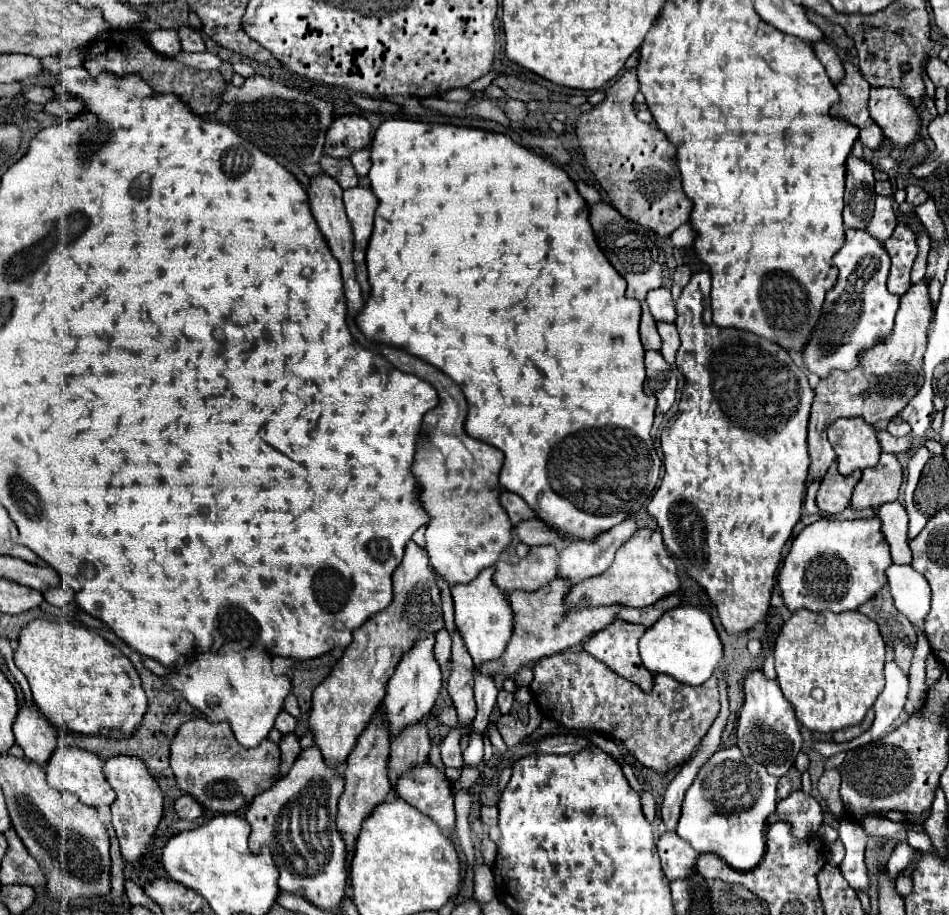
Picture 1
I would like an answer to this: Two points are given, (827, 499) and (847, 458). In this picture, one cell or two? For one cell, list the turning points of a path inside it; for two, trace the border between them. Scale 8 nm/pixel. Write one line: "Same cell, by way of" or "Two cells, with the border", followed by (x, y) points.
Two cells, with the border (835, 462), (837, 462), (837, 470), (838, 473), (840, 473), (840, 475), (846, 476), (850, 475), (850, 473), (853, 473), (854, 471), (862, 470)

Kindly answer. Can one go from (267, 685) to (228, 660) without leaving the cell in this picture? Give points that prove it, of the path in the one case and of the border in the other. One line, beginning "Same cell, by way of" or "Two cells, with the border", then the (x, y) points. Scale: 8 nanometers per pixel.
Same cell, by way of (259, 682)

